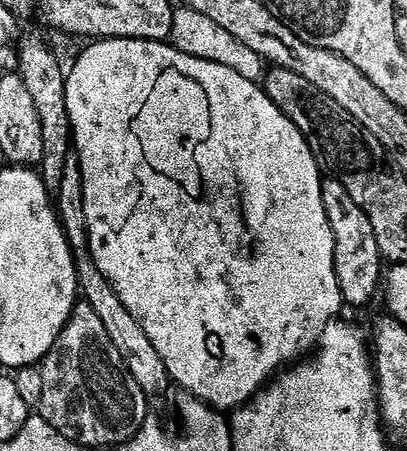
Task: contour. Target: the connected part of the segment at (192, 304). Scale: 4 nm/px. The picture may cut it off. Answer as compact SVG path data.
M101 38L90 41L89 47L77 58L77 63L73 67L68 67L65 80L65 103L69 113L69 124L71 127L71 142L75 147L76 157L79 159L81 167L81 197L85 203L85 229L87 231L87 246L93 249L92 261L98 270L110 284L113 291L123 300L123 304L131 312L131 316L137 318L138 324L147 332L155 352L160 356L161 362L165 366L165 373L170 379L179 382L185 389L189 390L192 397L201 399L208 406L213 407L218 412L232 412L245 405L253 399L255 395L280 371L290 364L296 363L302 356L308 355L310 351L318 345L319 339L325 332L325 327L334 321L333 318L343 307L341 297L341 285L335 272L335 240L331 232L331 224L327 220L327 212L323 208L323 196L321 195L321 183L323 181L323 170L319 165L319 159L309 147L309 139L287 117L282 110L269 99L268 94L260 85L257 86L249 78L244 78L237 70L232 70L229 66L217 62L213 58L200 58L195 54L189 54L186 50L178 48L176 45L168 46L162 40L150 40L147 38Z

